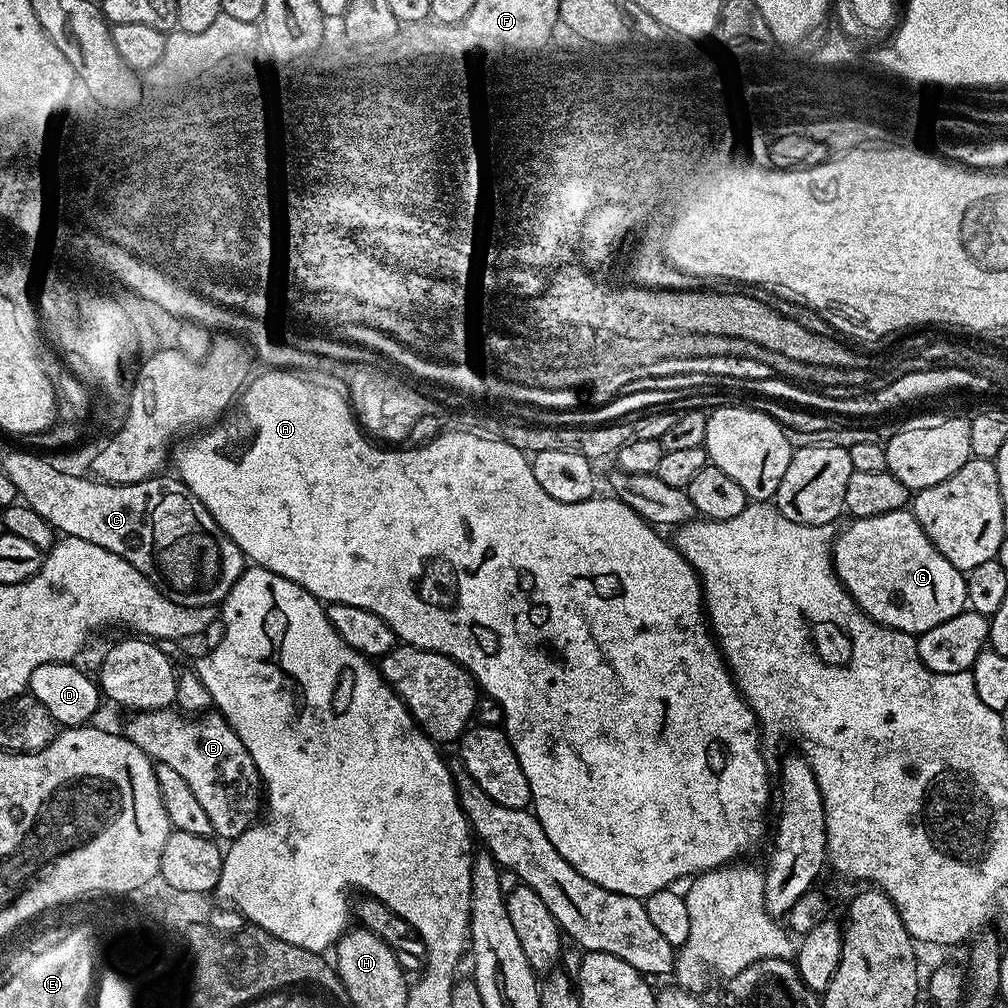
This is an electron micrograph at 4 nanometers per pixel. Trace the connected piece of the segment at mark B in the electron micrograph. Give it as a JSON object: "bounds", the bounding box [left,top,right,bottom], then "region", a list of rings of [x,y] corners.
{"bounds":[128,707,262,841],"region":[[[171,707],[138,712],[129,717],[128,740],[157,765],[170,766],[186,778],[221,841],[237,840],[256,823],[262,812],[262,781],[254,766],[254,758],[250,758],[246,746],[242,746],[242,738],[238,738],[223,716],[209,710],[193,718]]]}

